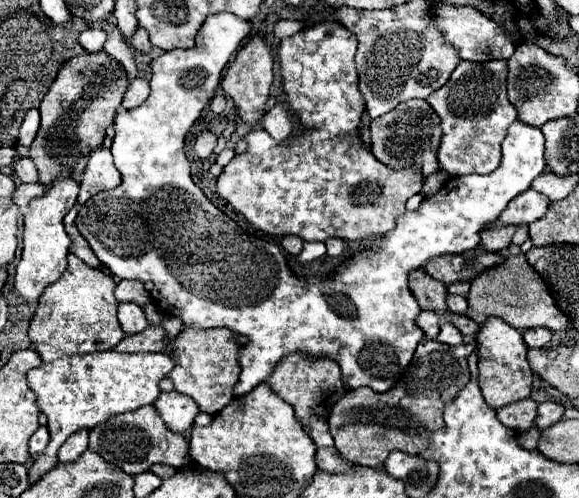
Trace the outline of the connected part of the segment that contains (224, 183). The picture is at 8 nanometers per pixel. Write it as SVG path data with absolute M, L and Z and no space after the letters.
M321 21L321 23L315 23L315 25L305 27L303 31L295 33L295 35L285 37L285 39L279 41L277 49L275 49L275 55L277 55L277 61L279 61L279 71L281 71L281 89L285 93L285 101L289 103L291 111L297 115L297 119L301 123L301 129L297 131L295 137L289 137L287 141L275 141L273 137L263 137L263 141L259 141L255 145L249 145L245 153L233 157L233 161L223 169L221 177L217 179L217 193L219 193L219 197L223 197L235 211L243 213L245 219L251 225L255 225L257 229L261 229L263 233L281 235L281 237L283 235L297 235L303 241L325 241L329 237L339 237L343 241L353 241L353 239L349 239L351 233L363 233L363 239L373 239L375 233L387 233L387 231L391 231L395 227L397 217L401 217L405 213L407 199L421 191L423 173L421 173L419 167L389 169L379 159L375 159L371 149L365 148L365 143L361 143L361 139L359 139L359 123L361 123L361 117L363 117L363 111L365 111L365 99L363 99L363 95L359 91L357 69L355 69L355 51L357 51L355 35L349 29L343 29L343 25L339 25L337 21Z

